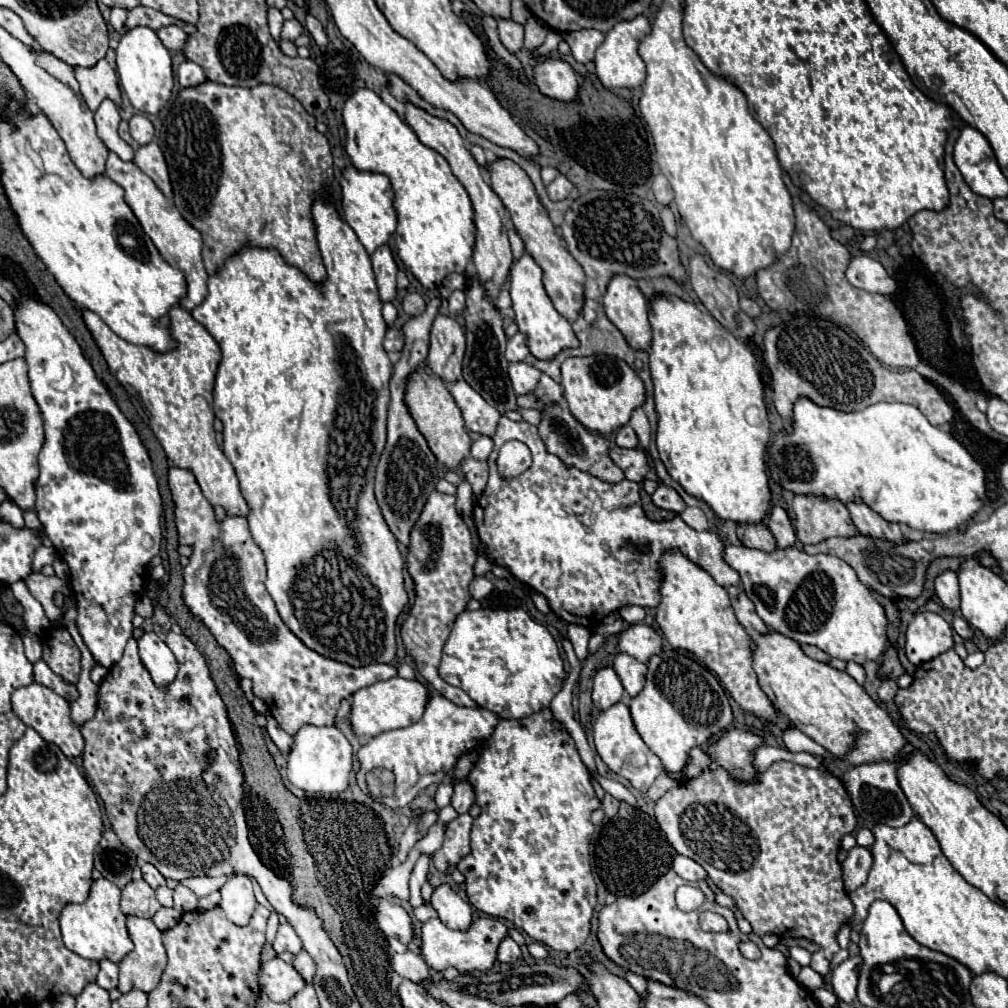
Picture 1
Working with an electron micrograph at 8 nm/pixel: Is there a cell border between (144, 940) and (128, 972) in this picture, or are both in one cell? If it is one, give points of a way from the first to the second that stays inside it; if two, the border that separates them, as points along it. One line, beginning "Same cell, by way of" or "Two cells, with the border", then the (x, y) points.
Same cell, by way of (135, 967)

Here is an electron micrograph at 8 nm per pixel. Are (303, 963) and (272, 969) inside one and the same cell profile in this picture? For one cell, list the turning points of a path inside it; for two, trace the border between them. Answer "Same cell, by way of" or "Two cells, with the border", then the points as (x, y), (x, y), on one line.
Two cells, with the border (292, 963), (292, 965), (295, 967), (295, 970), (299, 972), (301, 978), (303, 978), (306, 984)

